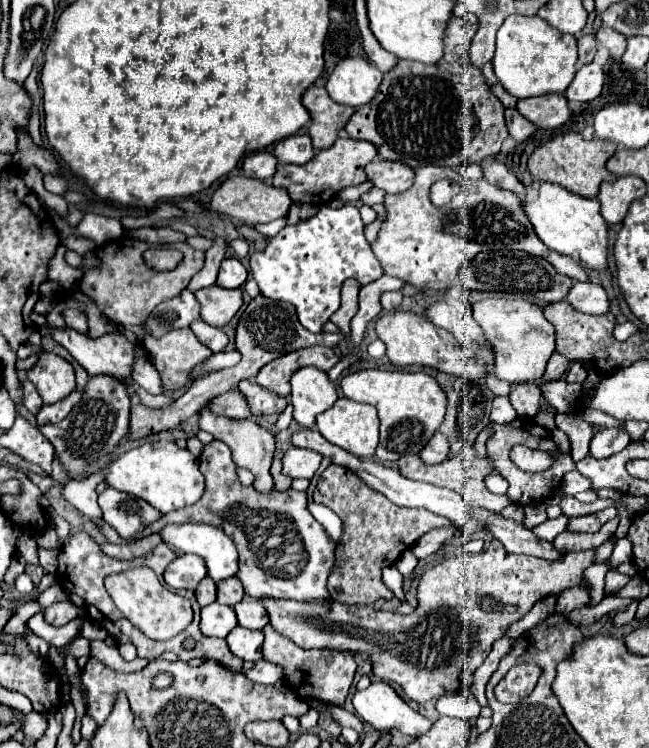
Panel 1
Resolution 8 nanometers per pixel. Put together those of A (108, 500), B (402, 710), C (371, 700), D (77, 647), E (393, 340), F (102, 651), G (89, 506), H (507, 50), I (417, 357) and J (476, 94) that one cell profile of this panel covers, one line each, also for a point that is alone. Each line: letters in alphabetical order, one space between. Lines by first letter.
A
B C
D
E I
F
G
H
J

